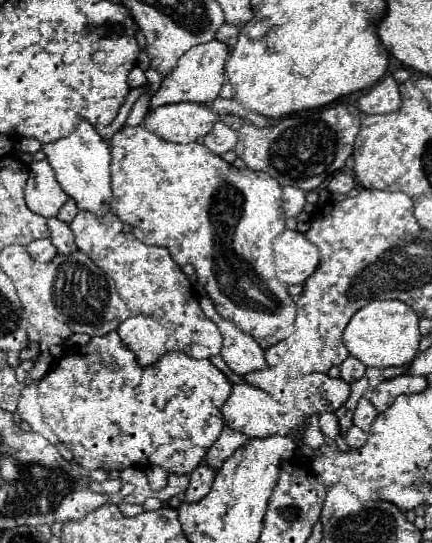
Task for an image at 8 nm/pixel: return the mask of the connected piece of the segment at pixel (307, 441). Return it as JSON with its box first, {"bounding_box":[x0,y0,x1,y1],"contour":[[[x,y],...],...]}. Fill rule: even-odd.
{"bounding_box":[303,415,325,449],"contour":[[[315,415],[309,419],[309,423],[311,423],[311,427],[307,427],[307,429],[303,431],[303,445],[305,445],[307,449],[319,449],[319,447],[325,443],[325,435],[321,433]]]}

